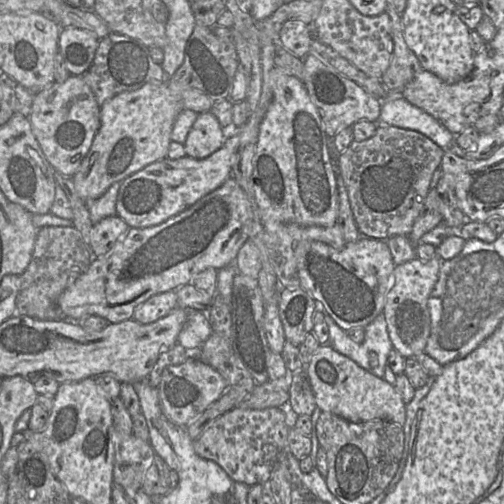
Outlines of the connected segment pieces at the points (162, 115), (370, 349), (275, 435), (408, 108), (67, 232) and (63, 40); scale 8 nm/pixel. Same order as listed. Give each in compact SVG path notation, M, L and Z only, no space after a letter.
M169 79L165 82L147 83L137 90L123 92L107 100L100 107L101 124L91 148L72 177L76 190L85 204L87 199L101 197L114 183L120 183L145 166L166 158L169 145L172 141L171 132L173 124L177 115L183 109L202 113L210 111L212 105L213 101L199 90L174 90L169 85Z
M316 302L316 306L324 314L325 322L328 324L329 344L366 371L394 385L397 375L391 371L387 360L390 352L395 349L389 337L384 315L378 315L364 328L365 338L362 343L357 343L325 312L322 304Z
M234 407L193 440L196 454L217 463L231 479L249 486L265 482L280 458L287 456L287 415L282 408L261 410Z
M387 95L382 100L377 125L391 125L399 128L415 130L430 138L442 149L448 150L454 141L452 134L436 118L409 103L401 95Z
M41 227L36 235L31 261L19 276L21 286L16 300L17 314L39 320L65 319L58 306L58 298L88 270L94 258L89 245L75 227Z
M73 26L63 27L59 34L59 54L71 75L82 76L90 67L99 39L90 31Z

